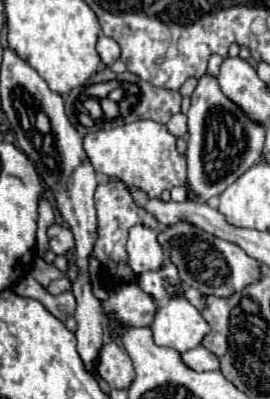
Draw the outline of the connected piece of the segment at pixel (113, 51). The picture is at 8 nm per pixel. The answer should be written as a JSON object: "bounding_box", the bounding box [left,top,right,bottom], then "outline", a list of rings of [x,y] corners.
{"bounding_box":[96,35,120,67],"outline":[[[100,35],[96,49],[98,49],[98,53],[100,53],[102,63],[108,65],[108,67],[120,57],[120,45],[118,45],[114,39],[106,37],[106,35]]]}

